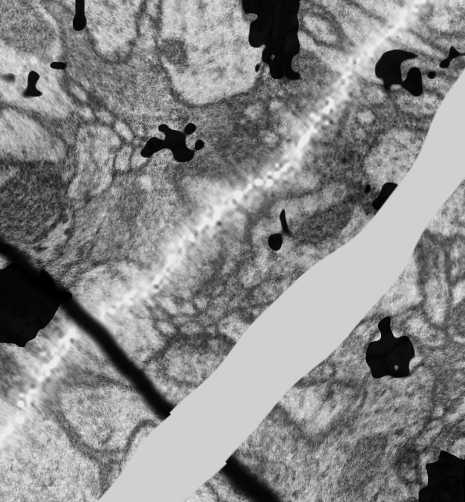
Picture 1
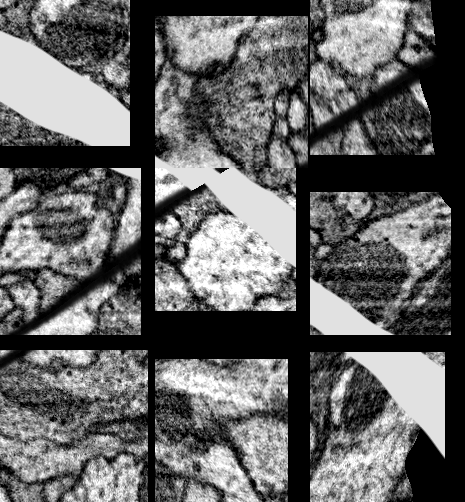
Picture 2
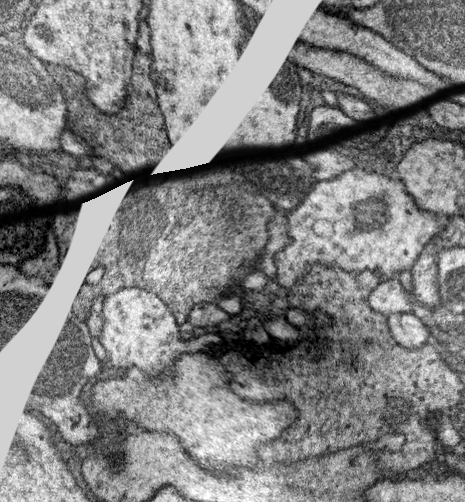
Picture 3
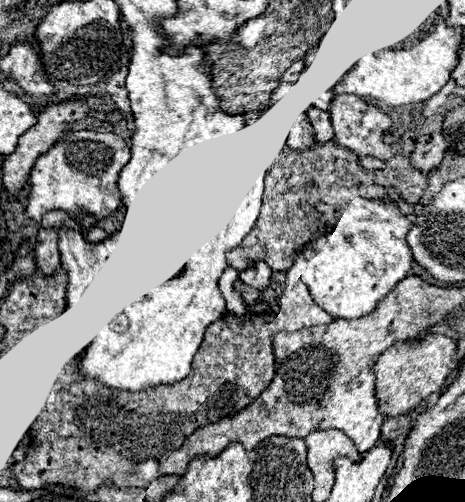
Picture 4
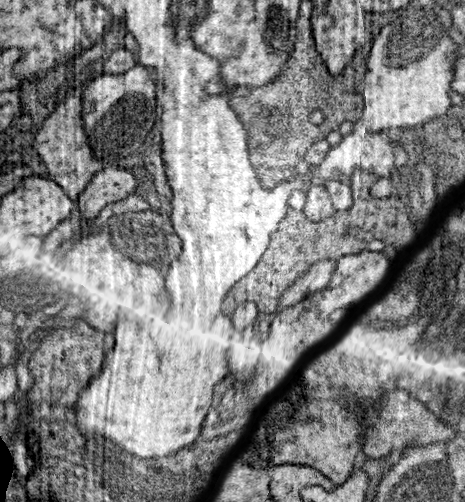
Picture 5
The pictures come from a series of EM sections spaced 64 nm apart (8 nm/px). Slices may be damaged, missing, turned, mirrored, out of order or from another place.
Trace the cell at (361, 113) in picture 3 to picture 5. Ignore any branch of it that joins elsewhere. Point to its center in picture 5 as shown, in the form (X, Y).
(123, 60)

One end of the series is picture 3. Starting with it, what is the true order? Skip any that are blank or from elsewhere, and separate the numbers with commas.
3, 1, 2, 4, 5

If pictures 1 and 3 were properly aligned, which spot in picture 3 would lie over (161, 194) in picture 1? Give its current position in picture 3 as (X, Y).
(176, 217)

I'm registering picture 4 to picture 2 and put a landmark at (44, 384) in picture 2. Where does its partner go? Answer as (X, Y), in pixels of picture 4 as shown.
(119, 404)

